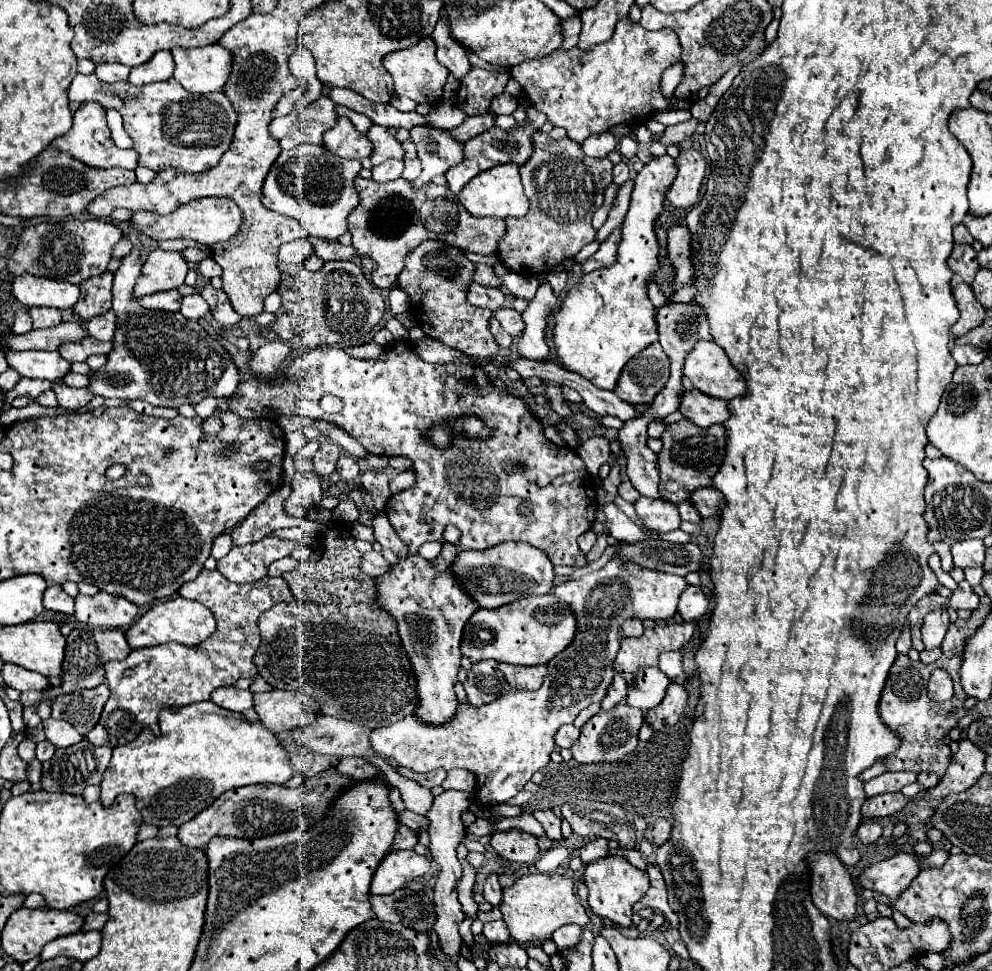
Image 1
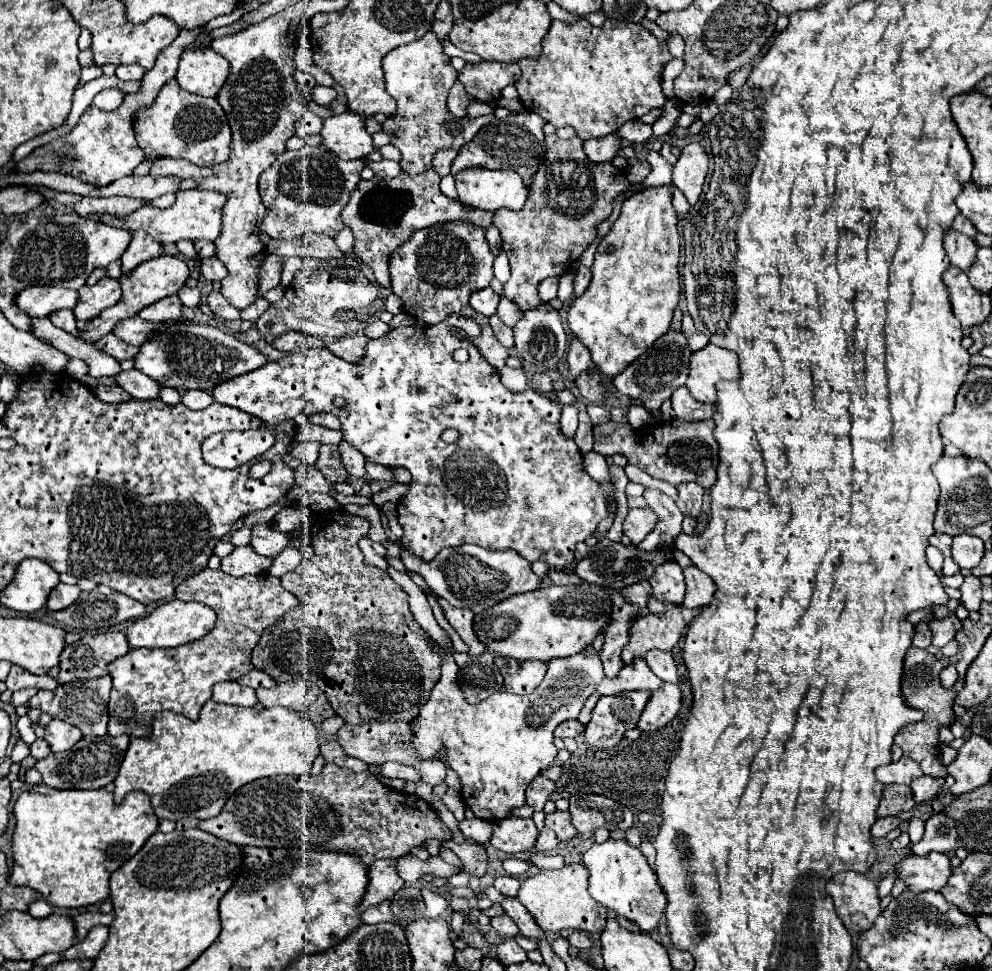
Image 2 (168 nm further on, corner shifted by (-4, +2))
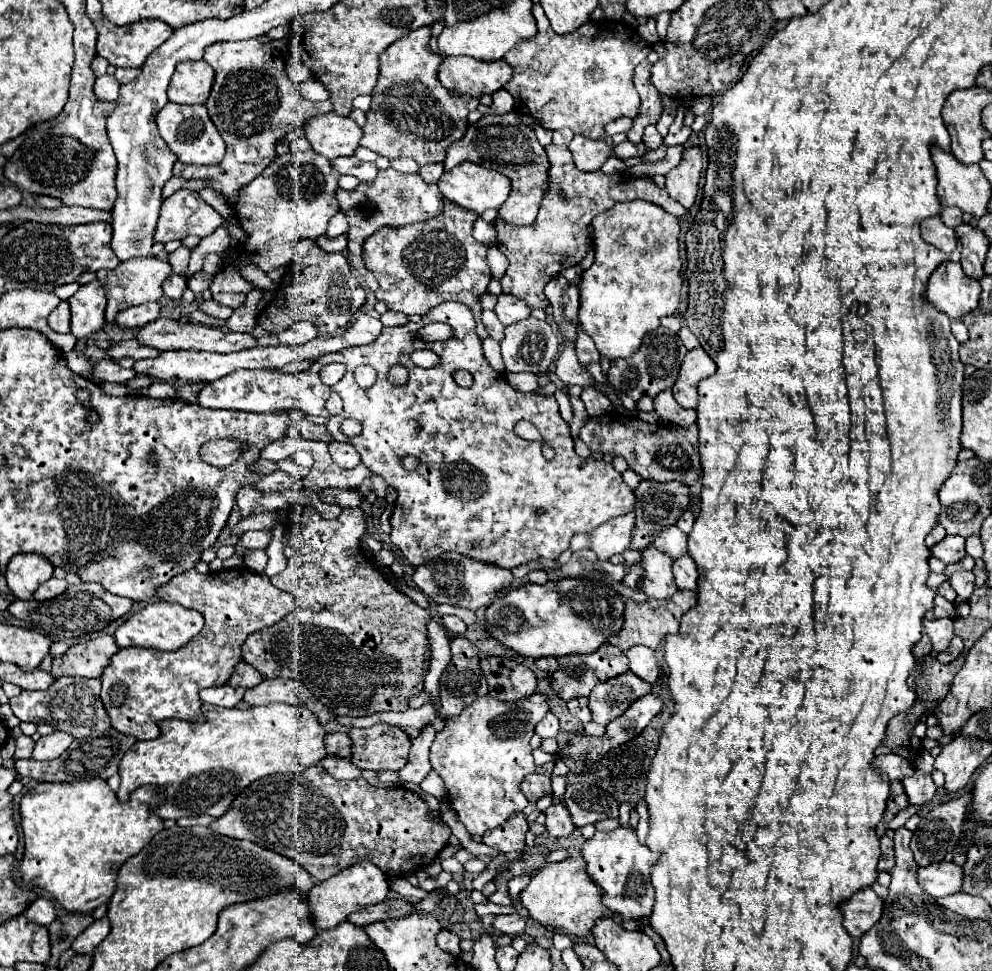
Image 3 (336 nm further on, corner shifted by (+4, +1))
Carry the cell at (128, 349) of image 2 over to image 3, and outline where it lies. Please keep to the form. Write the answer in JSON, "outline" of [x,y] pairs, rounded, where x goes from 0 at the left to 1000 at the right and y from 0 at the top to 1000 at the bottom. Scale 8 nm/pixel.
{"outline":[[[137,350],[119,352],[119,354],[115,354],[115,356],[109,360],[109,365],[111,365],[111,369],[115,369],[115,371],[119,371],[119,369],[123,369],[123,367],[133,367],[133,369],[137,369],[137,371],[161,367],[161,363],[159,363],[157,358],[149,358],[149,356],[145,356],[143,352],[137,352]]]}

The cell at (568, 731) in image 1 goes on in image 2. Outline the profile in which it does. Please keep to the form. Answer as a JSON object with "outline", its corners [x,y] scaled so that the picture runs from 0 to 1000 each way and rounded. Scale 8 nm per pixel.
{"outline":[[[581,740],[569,743],[569,745],[565,745],[565,747],[558,751],[558,757],[560,757],[563,761],[573,761],[573,759],[581,761],[581,759],[587,757],[587,755],[589,755],[589,747],[587,747],[585,743],[581,743]]]}

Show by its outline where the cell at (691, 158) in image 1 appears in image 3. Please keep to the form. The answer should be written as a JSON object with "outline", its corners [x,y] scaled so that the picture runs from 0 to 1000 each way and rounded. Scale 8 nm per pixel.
{"outline":[[[704,150],[692,152],[685,169],[671,179],[671,196],[677,206],[685,208],[692,216],[698,214],[704,202],[704,185],[708,177],[708,154]]]}

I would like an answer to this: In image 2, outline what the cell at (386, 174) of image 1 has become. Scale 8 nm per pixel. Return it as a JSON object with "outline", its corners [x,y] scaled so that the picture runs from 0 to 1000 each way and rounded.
{"outline":[[[381,166],[381,168],[373,168],[371,172],[381,180],[381,182],[401,182],[403,180],[403,168],[399,166]]]}

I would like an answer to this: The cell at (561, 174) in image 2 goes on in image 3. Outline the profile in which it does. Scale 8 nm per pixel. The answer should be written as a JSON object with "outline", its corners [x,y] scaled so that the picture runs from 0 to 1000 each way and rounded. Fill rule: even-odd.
{"outline":[[[550,150],[550,159],[554,165],[554,194],[544,210],[544,218],[538,233],[512,233],[506,227],[500,227],[500,251],[514,268],[514,274],[508,282],[506,299],[520,307],[526,307],[534,317],[550,317],[554,311],[548,305],[548,295],[567,278],[581,274],[591,260],[595,257],[595,239],[593,233],[599,222],[615,216],[621,208],[633,206],[653,206],[667,212],[677,222],[688,222],[692,216],[679,208],[673,198],[659,189],[657,183],[641,183],[637,179],[627,177],[611,181],[603,177],[585,177],[577,167],[577,159],[571,150]],[[627,189],[627,202],[625,202]]]}

